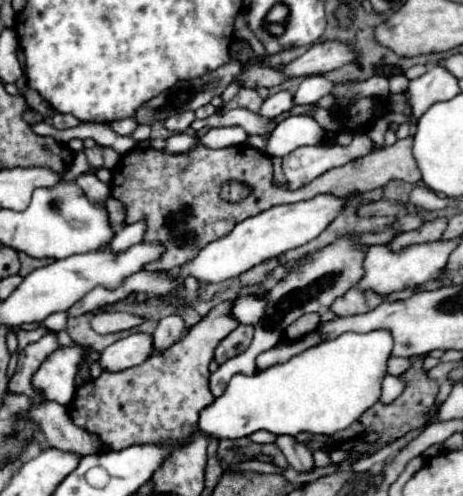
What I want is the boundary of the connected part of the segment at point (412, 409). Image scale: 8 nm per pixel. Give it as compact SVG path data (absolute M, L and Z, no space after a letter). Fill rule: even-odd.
M416 359L414 365L412 365L412 369L408 369L408 371L402 375L402 379L408 381L408 383L406 383L404 393L402 393L394 403L382 405L382 403L378 401L376 405L372 405L372 407L360 417L362 425L366 425L366 429L376 431L376 433L380 435L378 443L384 443L384 445L386 445L386 443L392 443L394 439L404 437L406 433L410 433L410 431L422 427L422 425L428 421L428 411L434 409L434 399L436 399L436 393L438 393L438 385L436 385L436 381L430 381L430 379L426 377L426 373L422 371L420 365L422 365L422 359Z

